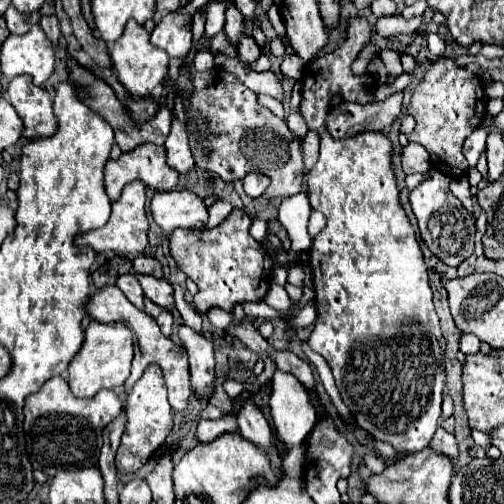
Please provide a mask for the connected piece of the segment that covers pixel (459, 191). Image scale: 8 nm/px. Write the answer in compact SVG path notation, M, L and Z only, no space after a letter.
M456 178L452 180L450 184L450 190L458 196L458 200L464 204L466 210L472 210L472 196L470 196L470 184L468 184L468 178Z

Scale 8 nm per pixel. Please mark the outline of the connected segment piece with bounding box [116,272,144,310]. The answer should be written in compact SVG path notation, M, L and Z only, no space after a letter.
M130 272L130 274L124 274L124 276L118 276L118 282L116 286L126 294L126 298L136 306L136 308L144 308L144 290L140 288L140 282L138 278Z

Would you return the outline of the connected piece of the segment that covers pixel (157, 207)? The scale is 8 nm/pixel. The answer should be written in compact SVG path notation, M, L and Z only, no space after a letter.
M190 190L156 192L150 210L154 222L166 234L176 228L204 228L208 224L208 210L204 200Z

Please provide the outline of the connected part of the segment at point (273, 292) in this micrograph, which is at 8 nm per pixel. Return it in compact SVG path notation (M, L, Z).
M270 286L270 292L268 292L268 296L266 296L264 302L266 302L268 306L280 310L280 312L286 312L286 310L290 310L290 308L296 306L294 302L290 302L286 290L280 288L280 286Z

